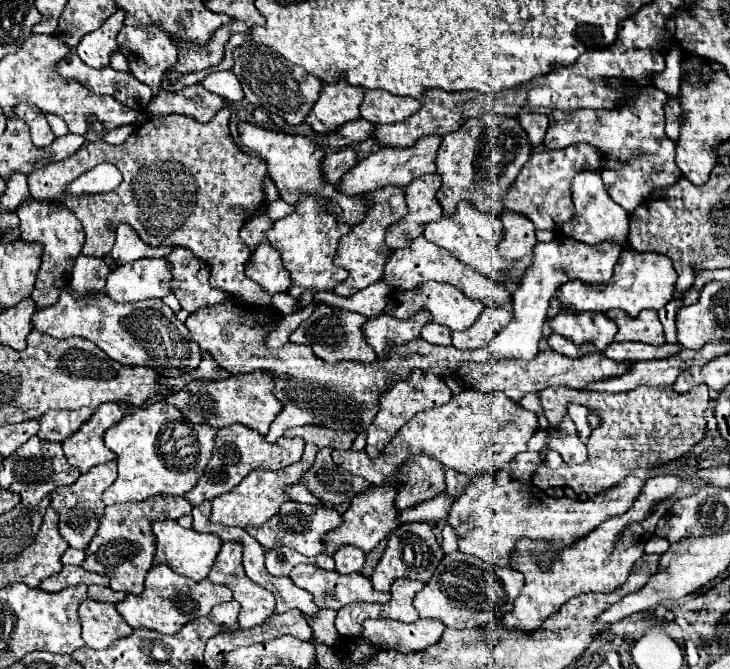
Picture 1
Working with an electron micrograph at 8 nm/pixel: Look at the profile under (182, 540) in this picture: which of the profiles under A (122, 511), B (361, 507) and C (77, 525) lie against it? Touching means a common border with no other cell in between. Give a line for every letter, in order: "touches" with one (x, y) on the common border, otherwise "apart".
A: touches (154, 535)
B: apart
C: apart

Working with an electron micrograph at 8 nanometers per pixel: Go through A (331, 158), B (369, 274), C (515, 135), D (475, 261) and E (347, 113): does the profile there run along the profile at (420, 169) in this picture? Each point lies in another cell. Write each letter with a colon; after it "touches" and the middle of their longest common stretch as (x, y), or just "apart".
A: touches (348, 169)
B: touches (386, 185)
C: touches (436, 155)
D: apart
E: apart

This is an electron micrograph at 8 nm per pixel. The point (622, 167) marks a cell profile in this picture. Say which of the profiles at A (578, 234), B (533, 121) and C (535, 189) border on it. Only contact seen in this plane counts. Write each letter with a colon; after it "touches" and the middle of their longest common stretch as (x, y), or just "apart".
A: touches (611, 197)
B: touches (546, 131)
C: touches (580, 143)

